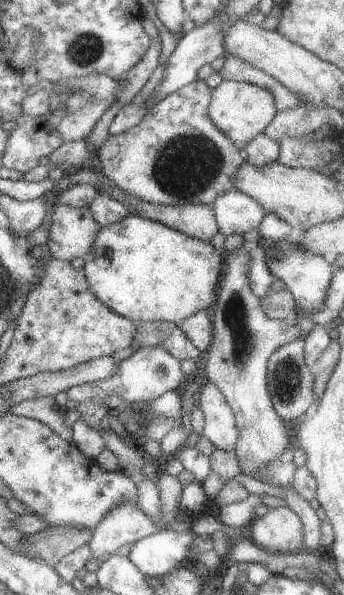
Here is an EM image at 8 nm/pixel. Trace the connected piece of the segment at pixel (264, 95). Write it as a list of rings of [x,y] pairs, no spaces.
[[[222,80],[218,86],[212,88],[208,114],[215,126],[229,140],[233,140],[237,146],[241,147],[262,134],[271,120],[275,118],[277,108],[269,90],[243,81]]]

